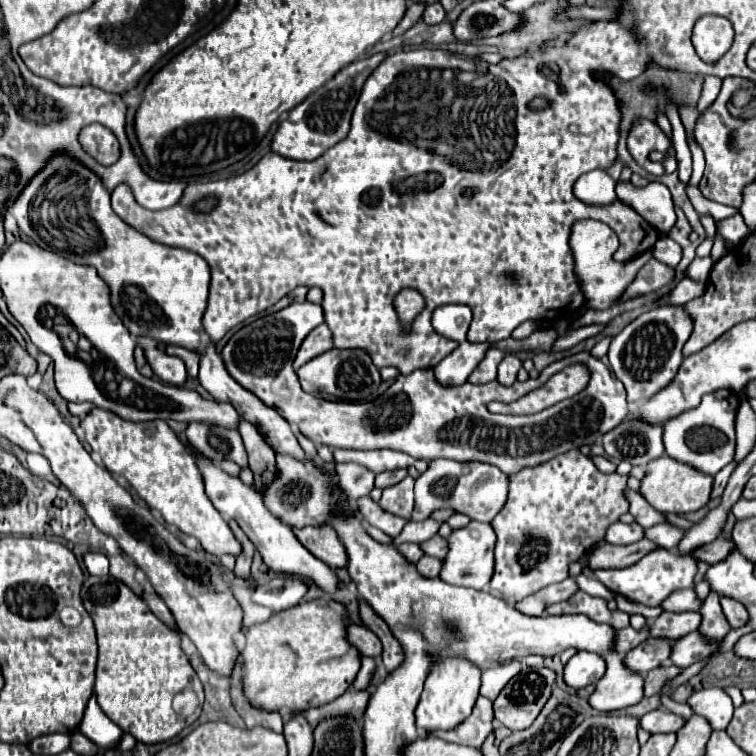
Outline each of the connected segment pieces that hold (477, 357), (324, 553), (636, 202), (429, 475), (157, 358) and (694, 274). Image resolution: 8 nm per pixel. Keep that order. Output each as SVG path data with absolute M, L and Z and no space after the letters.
M466 339L460 341L460 345L446 359L440 361L436 379L442 385L462 385L478 367L490 347L492 343L470 343Z
M330 525L322 527L302 527L294 529L298 541L320 561L330 567L344 567L346 565L346 551L342 541L338 539L336 531Z
M618 183L616 195L622 203L638 211L662 235L666 235L672 229L676 213L671 193L664 183L648 183L646 187L636 187L632 183Z
M436 459L430 461L428 471L416 479L414 493L416 493L416 505L412 521L424 521L436 509L454 509L458 513L468 515L470 519L490 523L506 501L508 475L488 463L478 463L478 461L458 463L450 459Z
M140 337L138 343L142 345L144 349L144 355L146 355L146 361L148 365L152 367L154 375L164 381L164 383L170 383L170 385L184 385L188 375L186 375L186 365L180 357L172 357L172 355L166 355L164 351L160 351L156 345L154 339L146 339L146 337Z
M704 257L704 259L694 259L688 267L686 267L686 277L692 281L706 281L708 273L712 269L712 259Z

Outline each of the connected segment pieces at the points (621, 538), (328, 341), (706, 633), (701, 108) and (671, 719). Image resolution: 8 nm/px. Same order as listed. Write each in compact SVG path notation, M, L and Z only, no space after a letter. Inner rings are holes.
M614 523L610 525L610 529L606 531L606 541L614 543L614 545L628 545L628 543L636 543L644 537L644 529L638 523L626 525L626 523Z
M322 323L322 325L318 325L316 329L312 329L310 333L308 333L308 337L302 341L302 345L300 345L300 349L298 349L298 355L296 355L296 359L294 359L294 369L298 369L298 367L302 367L306 361L310 361L312 357L316 357L316 355L320 355L320 353L324 353L324 351L328 351L328 349L332 349L334 345L332 345L332 335L330 335L330 329Z
M714 593L706 597L706 601L700 607L702 613L702 627L698 627L698 633L706 641L722 641L724 635L730 631L730 625L720 609L720 601Z
M706 75L706 79L704 79L704 91L702 91L702 97L700 97L697 103L699 113L704 112L714 102L714 99L718 97L720 85L722 85L720 77Z
M654 709L646 715L642 715L638 719L638 723L648 733L670 733L670 731L680 729L684 725L684 719L666 709Z

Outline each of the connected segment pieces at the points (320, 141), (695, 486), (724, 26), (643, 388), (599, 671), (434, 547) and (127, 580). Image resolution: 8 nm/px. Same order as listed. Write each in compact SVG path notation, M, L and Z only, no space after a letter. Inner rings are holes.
M376 53L366 59L358 59L344 69L340 69L324 87L316 89L312 95L308 95L300 105L296 105L288 117L278 125L278 131L272 139L272 151L296 159L296 161L312 161L320 157L328 147L336 145L340 139L346 137L350 129L350 117L352 109L360 97L360 91L366 83L366 79L372 75L372 71L384 61L386 53Z
M662 455L650 461L650 465L646 465L646 475L640 481L640 495L660 513L676 513L676 515L690 513L690 511L698 511L710 501L712 481L714 479L710 475L692 469L690 465L678 463L668 455Z
M704 15L696 21L692 31L692 45L698 57L706 63L718 61L732 45L734 31L728 19L718 15Z
M666 305L642 313L612 339L608 349L610 367L624 383L628 401L648 399L676 377L682 363L682 345L690 337L692 327L692 317L688 317L684 305Z
M578 651L564 665L564 683L572 689L582 689L590 683L598 683L606 671L606 661L598 653Z
M434 535L432 539L420 543L420 549L430 555L430 557L438 557L438 559L444 559L446 557L446 551L448 551L448 545L446 545L446 539Z
M112 555L110 557L110 575L118 581L122 581L124 585L128 585L138 597L142 597L144 589L142 585L136 581L136 567L132 563L128 563L122 555Z

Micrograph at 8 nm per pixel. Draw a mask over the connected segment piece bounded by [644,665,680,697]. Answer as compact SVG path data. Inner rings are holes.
M666 665L666 667L656 667L650 673L646 673L644 677L644 697L656 695L660 691L660 687L670 681L674 675L678 675L680 669L674 665Z

